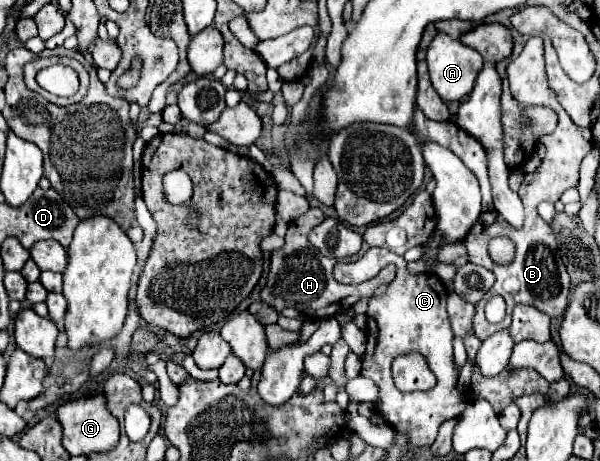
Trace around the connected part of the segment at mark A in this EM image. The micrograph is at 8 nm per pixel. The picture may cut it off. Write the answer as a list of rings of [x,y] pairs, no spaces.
[[[438,33],[430,43],[426,63],[428,63],[428,71],[430,71],[430,81],[436,89],[436,93],[444,101],[460,101],[464,95],[468,95],[472,91],[474,79],[476,79],[478,71],[482,69],[484,59],[482,59],[482,55],[476,53],[476,49],[462,45],[458,39],[448,37],[446,33]]]

